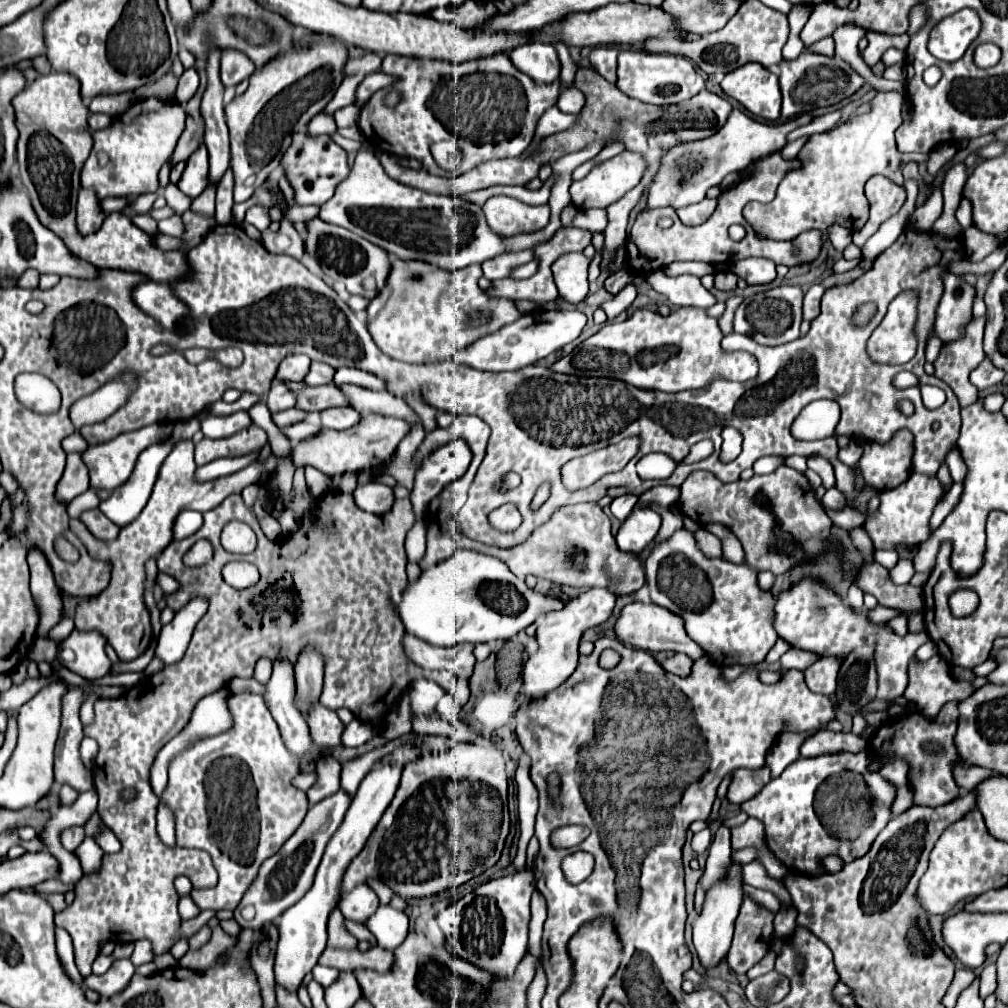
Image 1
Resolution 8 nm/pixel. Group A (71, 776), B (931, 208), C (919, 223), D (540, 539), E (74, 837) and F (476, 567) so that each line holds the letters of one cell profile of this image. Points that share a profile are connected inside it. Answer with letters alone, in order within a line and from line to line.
A
B C
D
E
F

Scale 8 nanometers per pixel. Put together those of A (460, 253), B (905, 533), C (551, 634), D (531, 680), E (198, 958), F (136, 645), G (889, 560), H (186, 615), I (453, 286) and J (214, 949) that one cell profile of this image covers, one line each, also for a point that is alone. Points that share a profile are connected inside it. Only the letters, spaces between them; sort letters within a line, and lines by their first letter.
A
B
C D
E J
F
G
H
I

